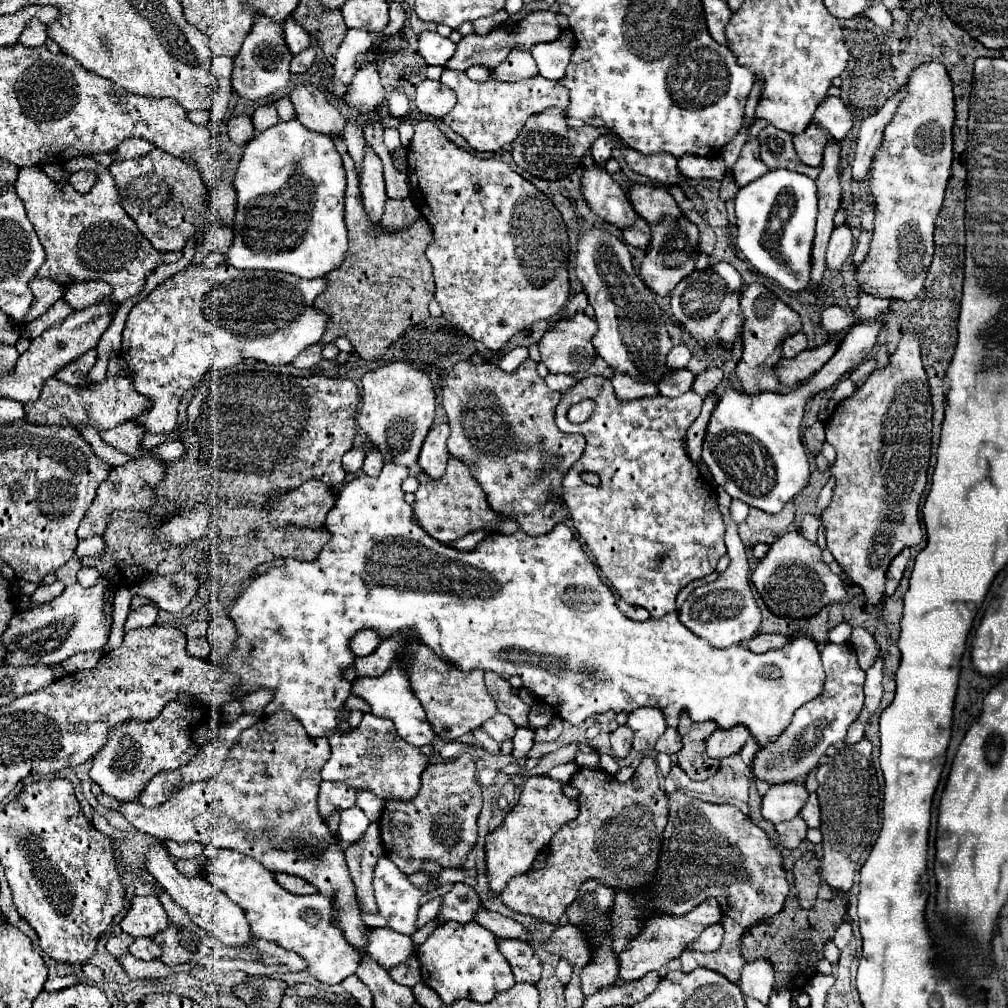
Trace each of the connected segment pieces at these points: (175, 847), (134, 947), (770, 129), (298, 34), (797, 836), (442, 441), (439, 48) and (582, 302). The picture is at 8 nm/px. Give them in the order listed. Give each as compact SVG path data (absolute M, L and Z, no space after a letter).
M167 840L165 848L173 858L197 858L205 850L201 844L177 844L173 840Z
M137 938L129 946L129 954L139 960L157 960L161 956L161 950L153 944L153 938Z
M767 124L761 132L759 132L759 142L761 142L761 160L771 168L787 168L787 170L795 170L801 172L809 178L817 178L821 172L821 166L813 168L813 166L805 166L797 160L795 150L793 150L793 140L789 132L783 132L771 124Z
M293 16L289 20L285 20L285 40L293 54L299 54L301 50L305 50L311 44L309 32L305 32L305 28L301 28L301 24L297 24L297 20L293 20Z
M795 816L789 822L777 824L775 830L777 830L777 836L779 836L779 844L783 848L797 848L801 844L801 840L805 840L807 824L801 820L801 816Z
M435 424L431 426L421 454L419 454L419 466L423 472L427 472L431 478L441 478L445 474L445 466L449 460L447 452L447 438L449 438L449 424Z
M421 32L419 36L417 36L417 52L425 58L425 62L431 66L431 64L435 64L435 66L445 66L445 62L453 56L453 52L455 52L455 44L449 40L449 38L445 38L445 36L441 36L441 34L437 34L437 32Z
M585 292L575 294L575 296L567 302L567 312L565 312L565 316L567 316L567 318L573 318L575 312L583 312L583 310L587 308L587 304L589 304L589 300L587 300Z

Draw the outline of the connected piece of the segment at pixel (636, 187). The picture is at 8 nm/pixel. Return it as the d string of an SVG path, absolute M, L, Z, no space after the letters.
M631 184L629 186L629 200L635 212L647 220L651 226L659 224L667 214L679 216L681 210L673 196L665 188L655 188L651 184Z

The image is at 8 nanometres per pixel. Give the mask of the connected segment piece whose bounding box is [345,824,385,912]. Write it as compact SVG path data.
M369 824L369 830L365 832L365 838L361 840L361 844L345 848L347 866L349 866L349 872L351 872L351 878L355 884L355 894L359 898L363 912L377 912L371 878L373 878L375 862L383 852L385 850L383 850L383 842L381 842L377 824Z

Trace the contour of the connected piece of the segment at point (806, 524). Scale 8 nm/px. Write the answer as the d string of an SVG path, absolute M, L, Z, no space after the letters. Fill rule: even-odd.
M805 514L801 518L801 526L799 526L799 534L803 534L805 538L809 538L811 542L817 542L817 518L813 514Z

